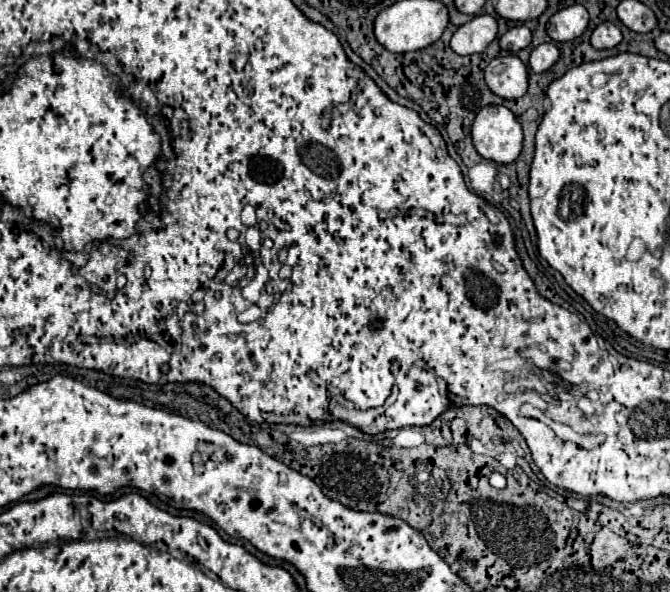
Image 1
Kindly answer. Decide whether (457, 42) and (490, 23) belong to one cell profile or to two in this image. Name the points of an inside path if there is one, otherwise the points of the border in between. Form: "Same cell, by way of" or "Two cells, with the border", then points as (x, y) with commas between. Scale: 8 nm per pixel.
Same cell, by way of (477, 25)

